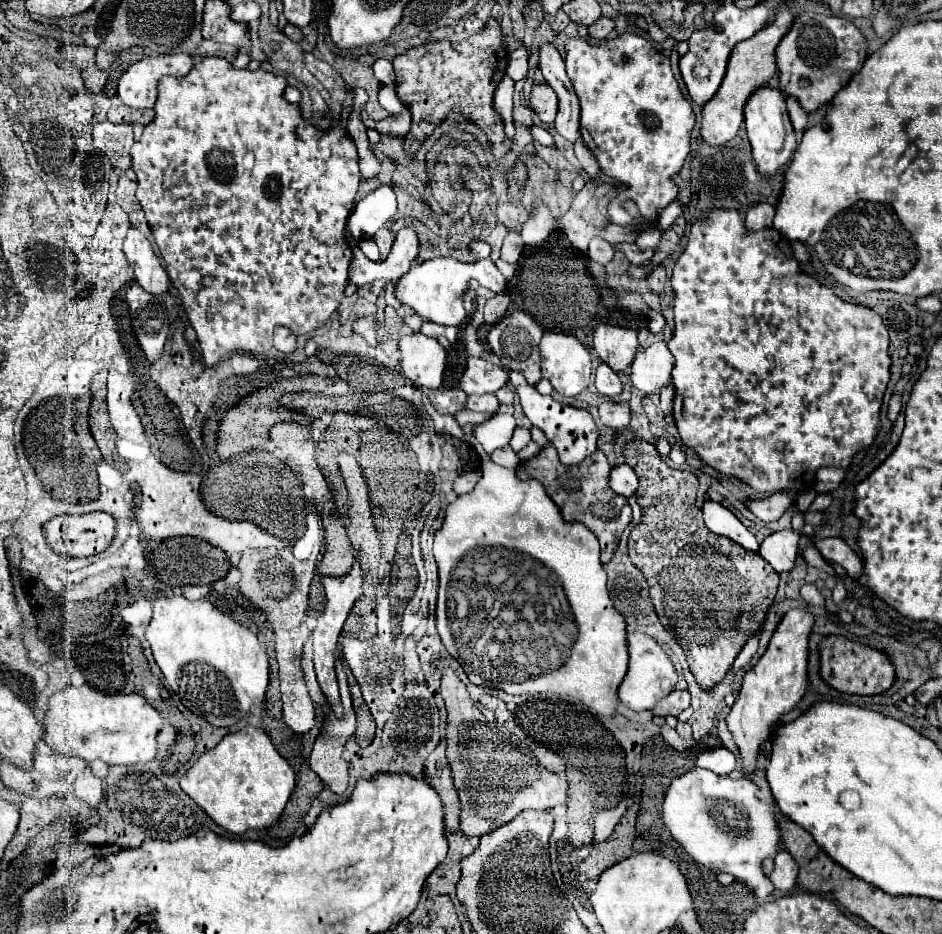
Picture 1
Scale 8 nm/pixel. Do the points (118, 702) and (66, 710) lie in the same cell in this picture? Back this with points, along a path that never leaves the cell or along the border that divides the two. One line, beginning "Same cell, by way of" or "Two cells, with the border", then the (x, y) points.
Same cell, by way of (92, 708)

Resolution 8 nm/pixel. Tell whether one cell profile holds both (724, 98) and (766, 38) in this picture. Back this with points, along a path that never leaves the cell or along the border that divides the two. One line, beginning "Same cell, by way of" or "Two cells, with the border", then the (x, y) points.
Same cell, by way of (732, 77), (743, 72)

